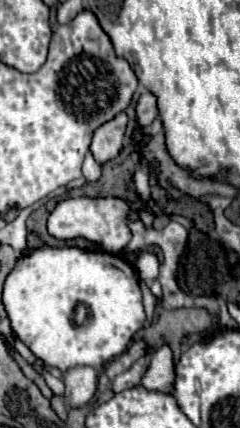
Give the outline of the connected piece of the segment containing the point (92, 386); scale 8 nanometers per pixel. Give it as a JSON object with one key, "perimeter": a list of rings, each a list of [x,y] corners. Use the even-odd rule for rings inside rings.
{"perimeter":[[[90,366],[68,368],[64,372],[64,384],[66,384],[64,400],[68,402],[68,406],[76,408],[88,404],[96,392],[96,380],[98,380],[96,370]]]}

